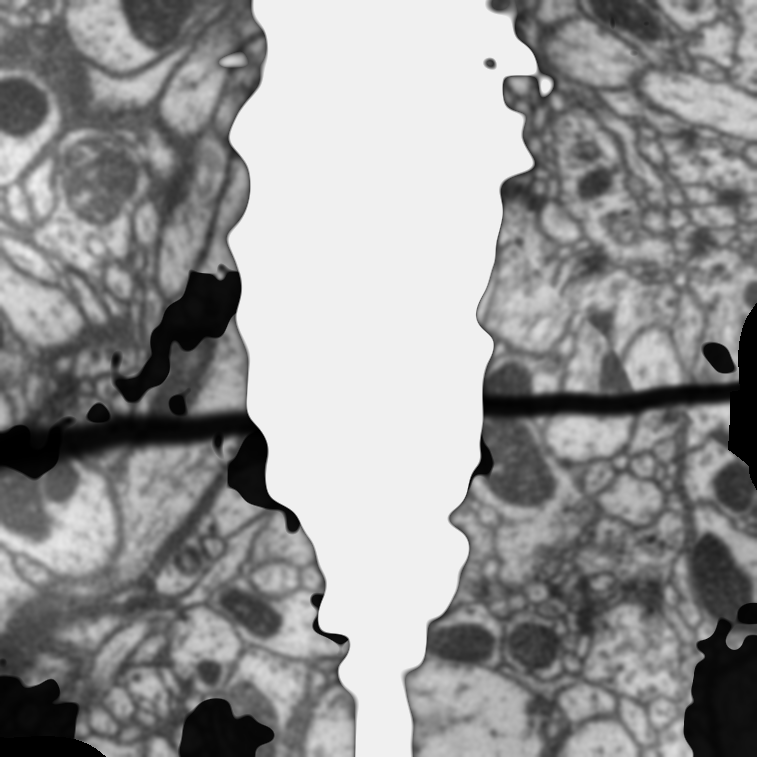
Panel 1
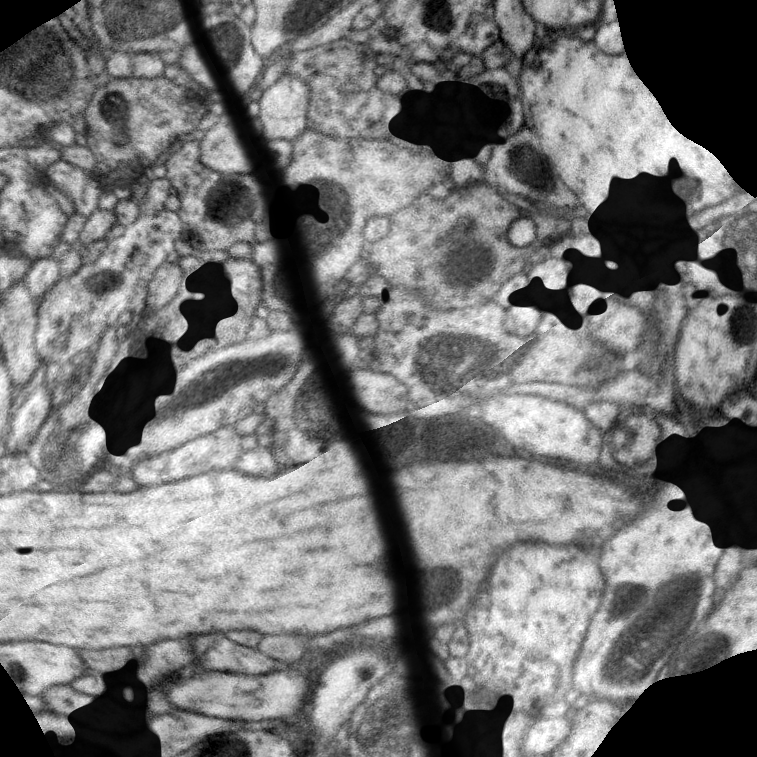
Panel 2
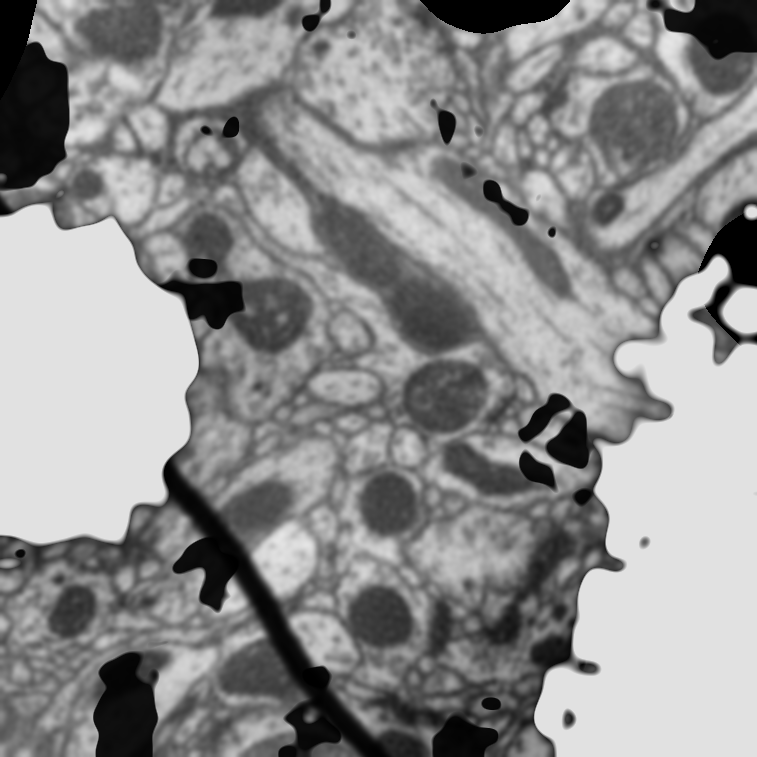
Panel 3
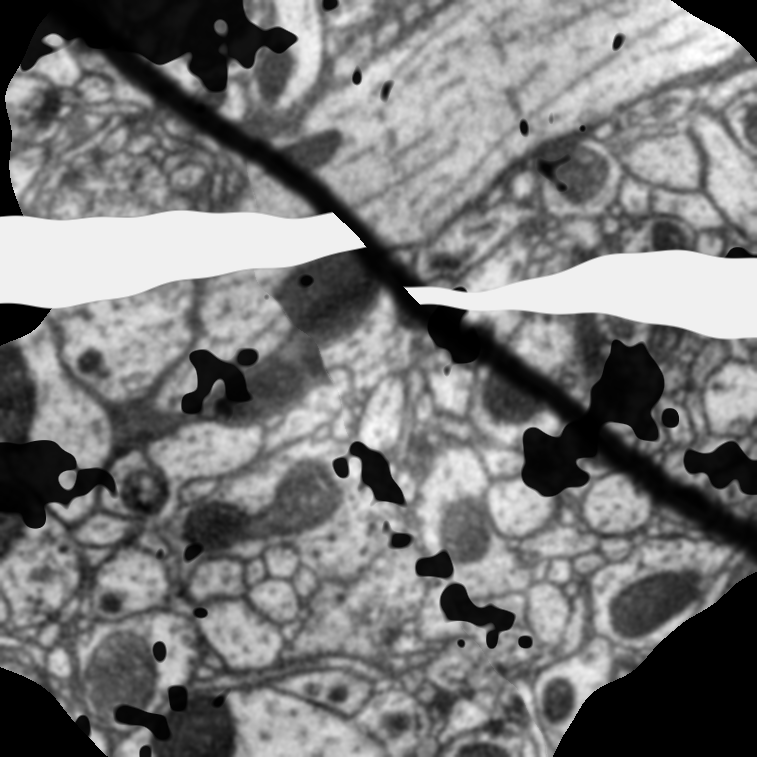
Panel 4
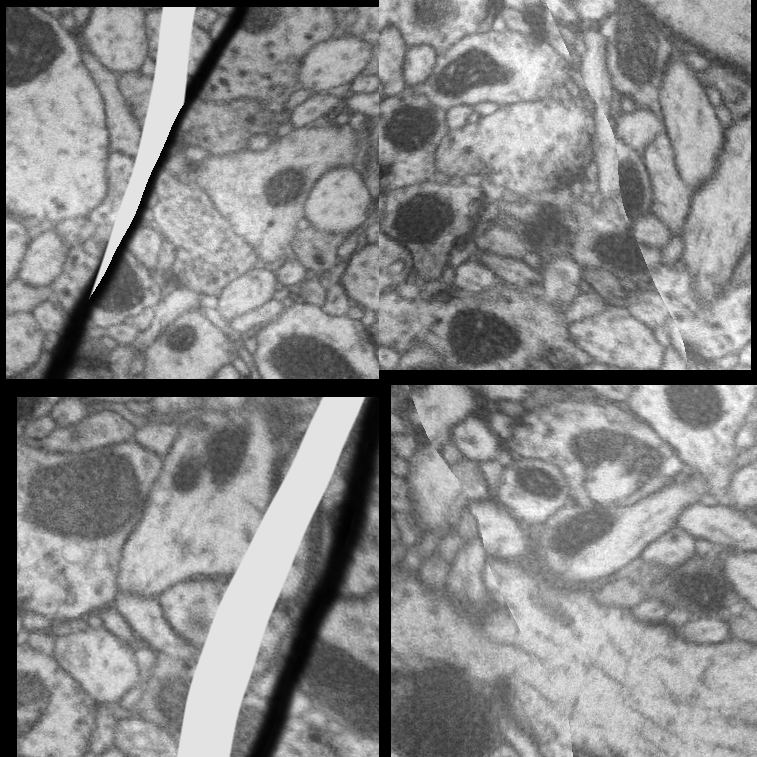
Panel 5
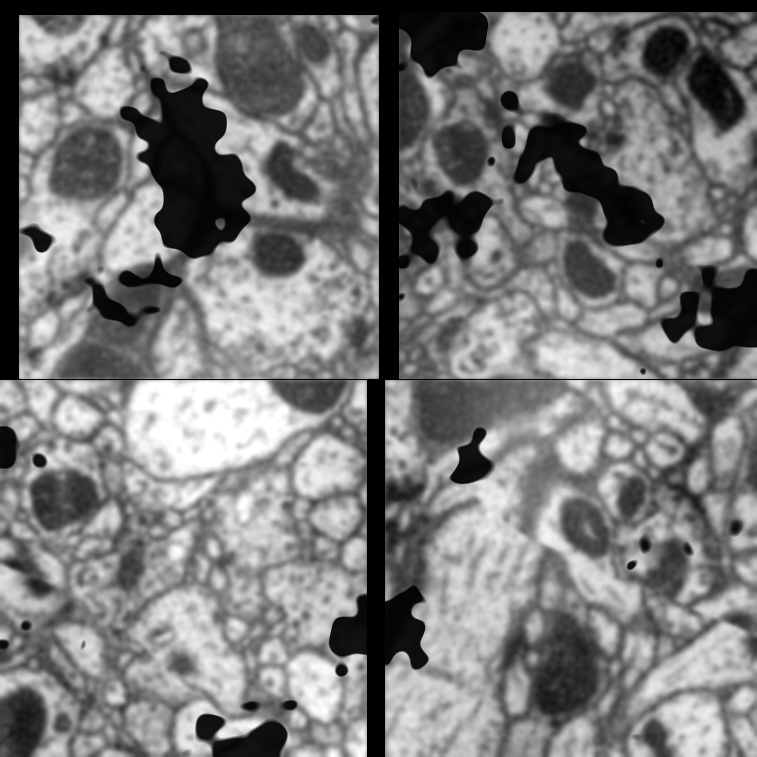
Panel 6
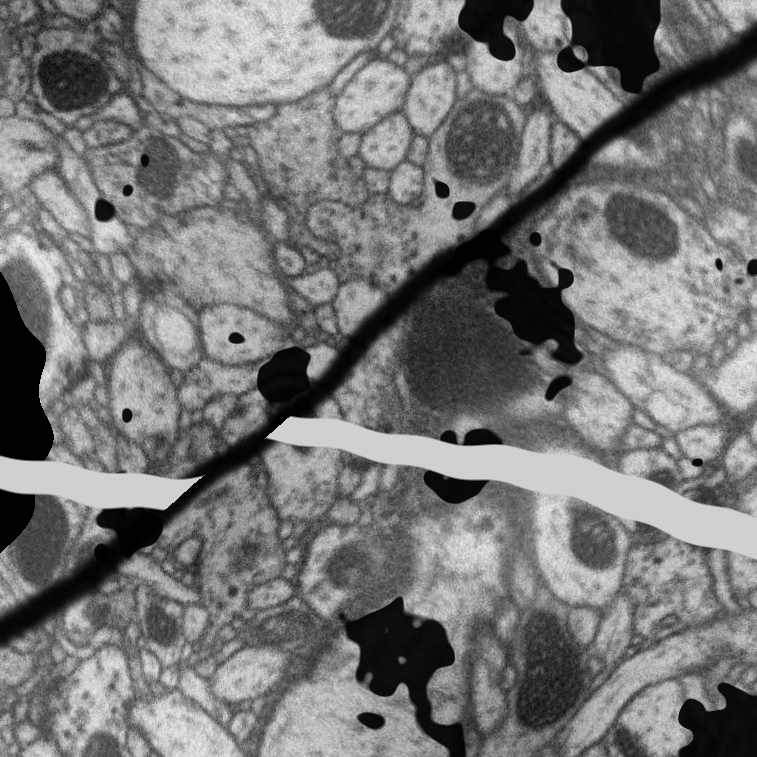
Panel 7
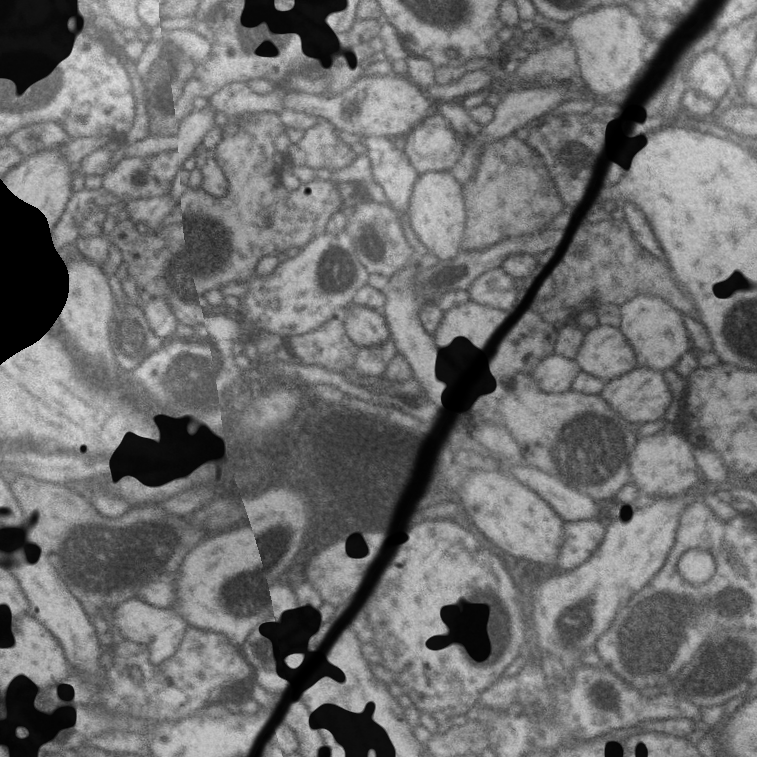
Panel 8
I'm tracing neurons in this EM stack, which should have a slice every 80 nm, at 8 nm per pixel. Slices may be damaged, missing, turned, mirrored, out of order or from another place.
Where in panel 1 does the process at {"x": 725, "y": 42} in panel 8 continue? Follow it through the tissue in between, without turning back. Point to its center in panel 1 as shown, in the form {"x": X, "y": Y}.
{"x": 633, "y": 715}

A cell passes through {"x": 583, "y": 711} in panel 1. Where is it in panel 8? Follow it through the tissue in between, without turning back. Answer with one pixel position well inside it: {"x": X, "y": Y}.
{"x": 709, "y": 77}

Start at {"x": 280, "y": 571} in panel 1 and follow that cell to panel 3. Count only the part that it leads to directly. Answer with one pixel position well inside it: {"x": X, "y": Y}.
{"x": 172, "y": 259}

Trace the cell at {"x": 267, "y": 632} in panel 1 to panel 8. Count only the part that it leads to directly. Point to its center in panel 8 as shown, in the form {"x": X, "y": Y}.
{"x": 655, "y": 333}

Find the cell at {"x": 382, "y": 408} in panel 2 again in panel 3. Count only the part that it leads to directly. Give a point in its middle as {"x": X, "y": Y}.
{"x": 352, "y": 333}

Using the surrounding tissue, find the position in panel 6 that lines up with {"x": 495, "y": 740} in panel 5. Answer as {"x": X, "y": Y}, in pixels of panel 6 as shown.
{"x": 444, "y": 436}

